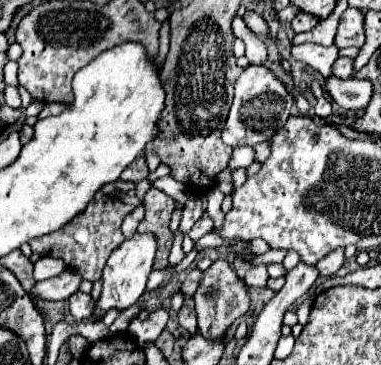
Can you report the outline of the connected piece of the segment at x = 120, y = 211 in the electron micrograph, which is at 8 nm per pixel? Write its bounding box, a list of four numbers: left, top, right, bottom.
[28,190,134,282]

